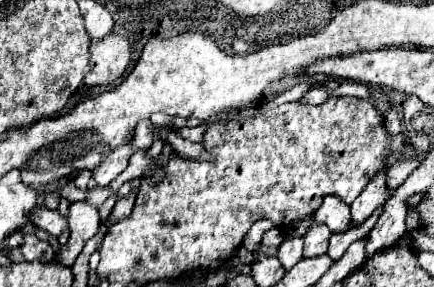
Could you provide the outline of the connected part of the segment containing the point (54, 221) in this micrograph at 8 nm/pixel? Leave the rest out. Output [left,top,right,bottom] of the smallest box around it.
[30,207,64,237]

